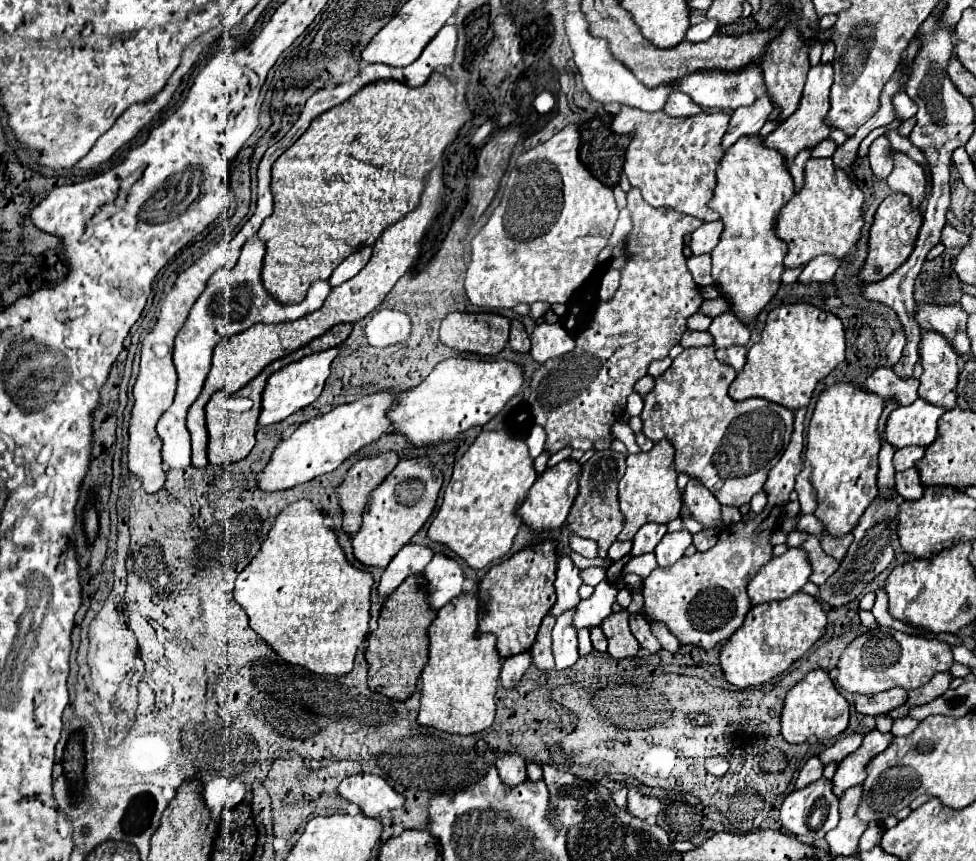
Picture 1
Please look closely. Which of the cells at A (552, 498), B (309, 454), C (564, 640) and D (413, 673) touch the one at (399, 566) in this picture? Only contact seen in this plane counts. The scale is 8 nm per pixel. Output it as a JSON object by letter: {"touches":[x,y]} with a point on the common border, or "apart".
{"A":"apart","B":"apart","C":"apart","D":{"touches":[403,582]}}

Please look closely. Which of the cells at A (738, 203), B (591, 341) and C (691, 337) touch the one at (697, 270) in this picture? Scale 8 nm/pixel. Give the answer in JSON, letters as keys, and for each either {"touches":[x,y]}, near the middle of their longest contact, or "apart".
{"A":{"touches":[710,268]},"B":{"touches":[691,274]},"C":"apart"}

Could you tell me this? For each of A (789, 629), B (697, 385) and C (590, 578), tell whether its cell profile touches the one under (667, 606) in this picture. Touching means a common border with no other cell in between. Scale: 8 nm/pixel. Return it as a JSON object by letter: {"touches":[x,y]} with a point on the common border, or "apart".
{"A":{"touches":[741,626]},"B":{"touches":[783,452]},"C":"apart"}

